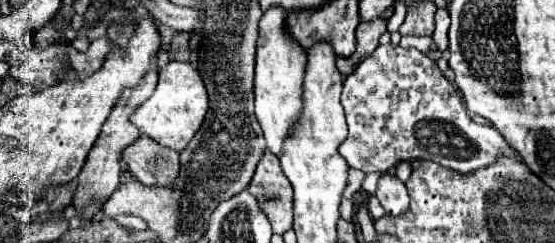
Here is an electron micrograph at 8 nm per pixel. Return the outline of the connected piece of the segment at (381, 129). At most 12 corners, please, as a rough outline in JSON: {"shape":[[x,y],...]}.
{"shape":[[379,45],[345,79],[351,169],[453,171],[517,151],[467,115],[415,47]]}

